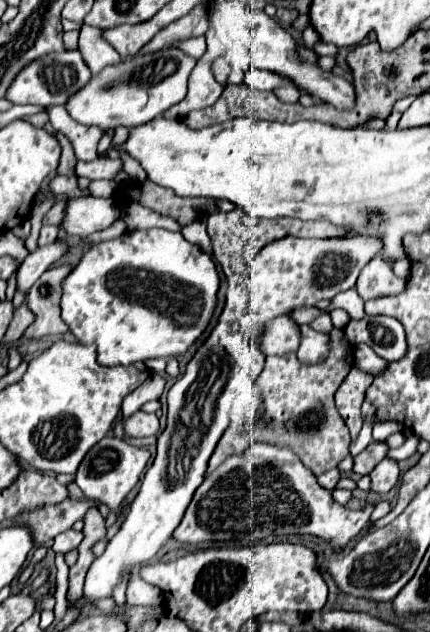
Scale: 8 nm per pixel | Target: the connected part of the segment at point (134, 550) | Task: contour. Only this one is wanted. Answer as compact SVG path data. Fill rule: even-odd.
M287 236L267 244L257 254L245 282L237 288L227 288L227 304L217 326L187 364L183 378L177 380L167 394L167 428L157 440L157 456L143 476L139 494L119 532L87 572L83 588L87 600L111 598L123 572L135 572L137 566L151 562L159 548L173 536L193 492L203 482L217 440L229 426L235 398L247 396L261 374L265 356L257 344L251 342L253 336L261 332L265 322L293 308L315 306L319 300L331 300L335 294L353 288L361 268L377 256L381 248L381 236L347 236L339 240Z

